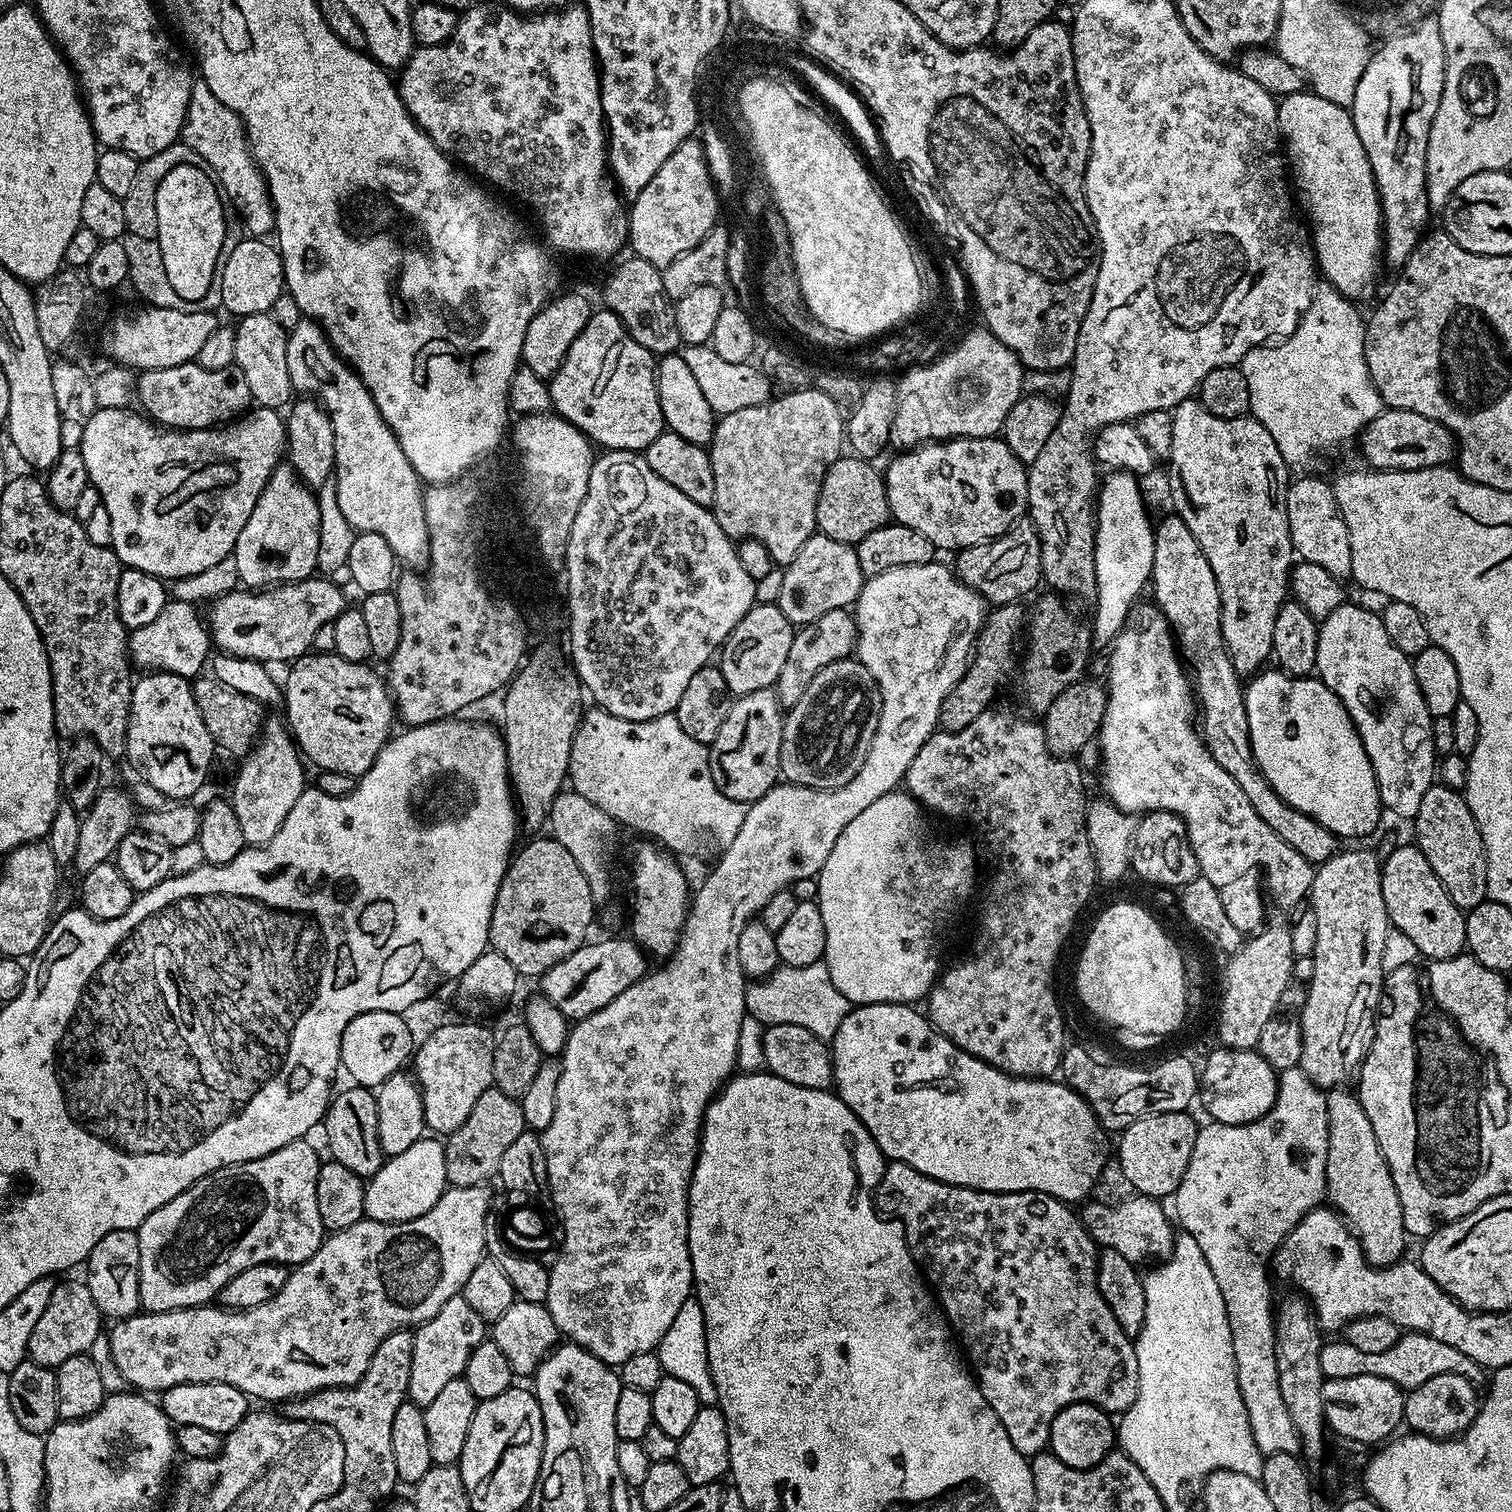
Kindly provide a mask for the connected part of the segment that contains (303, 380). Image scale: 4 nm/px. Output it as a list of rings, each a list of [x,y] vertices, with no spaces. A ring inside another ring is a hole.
[[[307,318],[300,319],[288,332],[286,366],[290,370],[293,393],[319,400],[330,418],[330,426],[334,426],[334,458],[336,459],[334,483],[338,508],[342,510],[346,520],[357,532],[382,534],[382,538],[386,538],[390,550],[394,550],[396,559],[401,565],[408,564],[404,566],[423,569],[428,562],[430,542],[424,513],[422,481],[414,466],[410,466],[410,458],[402,454],[402,446],[398,446],[398,438],[394,438],[390,426],[386,426],[370,390],[364,385],[360,375],[332,347],[327,336],[324,335],[323,328],[316,321]]]

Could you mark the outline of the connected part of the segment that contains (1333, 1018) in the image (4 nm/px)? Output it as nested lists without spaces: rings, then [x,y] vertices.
[[[1352,848],[1349,852],[1337,851],[1326,863],[1319,865],[1314,874],[1310,905],[1316,919],[1316,937],[1312,940],[1312,981],[1308,984],[1304,1009],[1298,1013],[1302,1030],[1302,1056],[1298,1067],[1309,1080],[1325,1090],[1347,1085],[1347,1080],[1357,1075],[1376,1037],[1376,1017],[1386,979],[1382,956],[1390,931],[1386,902],[1382,902],[1381,863],[1375,851]]]

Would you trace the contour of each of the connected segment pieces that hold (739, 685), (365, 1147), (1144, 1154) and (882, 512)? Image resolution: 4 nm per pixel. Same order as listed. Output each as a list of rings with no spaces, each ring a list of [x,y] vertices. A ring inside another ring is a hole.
[[[779,603],[753,604],[719,649],[718,667],[722,678],[726,678],[726,686],[733,697],[771,688],[775,685],[778,674],[782,674],[782,666],[788,657],[794,635],[794,624],[788,621],[787,614],[780,607]]]
[[[347,1086],[328,1101],[328,1111],[322,1121],[324,1136],[328,1139],[328,1153],[346,1170],[354,1170],[361,1178],[369,1178],[385,1164],[386,1157],[378,1142],[378,1106],[373,1089]]]
[[[1187,1111],[1167,1112],[1144,1116],[1119,1133],[1120,1172],[1128,1179],[1129,1189],[1139,1195],[1153,1198],[1171,1197],[1190,1166],[1190,1154],[1194,1154],[1194,1142],[1198,1124],[1188,1117]]]
[[[851,454],[841,455],[822,478],[816,507],[816,526],[823,535],[843,544],[856,545],[866,534],[889,523],[888,499],[881,469]]]

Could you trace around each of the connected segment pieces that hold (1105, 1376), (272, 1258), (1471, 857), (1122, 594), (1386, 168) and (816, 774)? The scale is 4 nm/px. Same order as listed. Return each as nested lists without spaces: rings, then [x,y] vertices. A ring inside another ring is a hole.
[[[892,1162],[892,1163],[889,1163],[889,1164],[888,1164],[888,1165],[887,1165],[887,1167],[885,1167],[885,1170],[884,1170],[884,1176],[883,1176],[883,1177],[882,1177],[882,1179],[881,1179],[881,1180],[880,1180],[880,1185],[878,1185],[878,1187],[876,1187],[876,1189],[874,1189],[874,1203],[875,1203],[875,1205],[876,1205],[876,1207],[877,1207],[877,1209],[879,1209],[879,1211],[880,1211],[880,1212],[881,1212],[881,1213],[883,1213],[883,1215],[884,1215],[884,1216],[885,1216],[885,1217],[888,1217],[888,1218],[895,1218],[895,1219],[897,1219],[897,1220],[899,1220],[899,1221],[900,1221],[900,1225],[902,1225],[902,1227],[904,1227],[904,1237],[905,1237],[905,1238],[906,1238],[906,1242],[907,1242],[907,1243],[908,1243],[908,1249],[909,1249],[909,1250],[910,1250],[910,1254],[911,1254],[911,1255],[912,1255],[912,1261],[913,1261],[913,1262],[915,1262],[915,1263],[916,1263],[916,1267],[917,1267],[917,1268],[919,1268],[919,1269],[920,1269],[920,1271],[921,1271],[921,1273],[922,1273],[922,1276],[923,1276],[923,1279],[924,1279],[924,1280],[925,1280],[925,1281],[926,1281],[926,1283],[927,1283],[927,1285],[928,1285],[928,1287],[929,1287],[929,1289],[931,1289],[931,1291],[932,1291],[932,1292],[933,1292],[933,1293],[934,1293],[934,1296],[935,1296],[935,1299],[936,1299],[936,1300],[937,1300],[937,1301],[938,1301],[938,1303],[939,1303],[939,1305],[940,1305],[940,1307],[941,1307],[941,1309],[942,1309],[942,1311],[943,1311],[943,1313],[944,1313],[944,1315],[945,1315],[945,1317],[946,1317],[946,1319],[947,1319],[947,1321],[948,1321],[948,1323],[949,1323],[949,1325],[950,1325],[950,1328],[951,1328],[951,1331],[952,1331],[952,1332],[953,1332],[953,1333],[955,1333],[955,1335],[956,1335],[956,1336],[957,1336],[957,1337],[958,1337],[958,1340],[959,1340],[959,1336],[958,1336],[958,1335],[960,1335],[960,1340],[961,1340],[961,1341],[960,1341],[960,1340],[959,1340],[959,1343],[960,1343],[960,1344],[961,1344],[961,1345],[962,1345],[962,1348],[963,1348],[963,1344],[962,1344],[962,1343],[964,1343],[964,1348],[965,1348],[965,1350],[966,1350],[966,1351],[968,1351],[968,1360],[969,1360],[969,1361],[968,1361],[968,1360],[967,1360],[967,1363],[968,1363],[968,1364],[969,1364],[969,1365],[970,1365],[970,1368],[971,1368],[971,1371],[972,1371],[972,1372],[973,1372],[973,1373],[974,1373],[974,1379],[975,1379],[975,1381],[976,1381],[976,1383],[977,1383],[977,1384],[979,1384],[979,1386],[980,1386],[980,1389],[981,1389],[981,1390],[982,1390],[982,1394],[983,1394],[983,1395],[984,1395],[984,1397],[985,1397],[985,1398],[986,1398],[986,1402],[987,1402],[987,1403],[988,1403],[988,1404],[989,1404],[989,1406],[990,1406],[990,1407],[992,1407],[992,1409],[993,1409],[993,1410],[994,1410],[994,1414],[995,1414],[995,1415],[996,1415],[996,1416],[997,1416],[997,1418],[999,1418],[999,1420],[1000,1420],[1000,1421],[1001,1421],[1001,1422],[1002,1422],[1002,1426],[1003,1426],[1003,1427],[1004,1427],[1004,1429],[1005,1429],[1005,1430],[1006,1430],[1006,1434],[1010,1434],[1010,1442],[1014,1442],[1014,1450],[1018,1450],[1018,1451],[1019,1451],[1019,1452],[1020,1452],[1020,1453],[1021,1453],[1021,1454],[1023,1454],[1023,1456],[1026,1456],[1026,1457],[1029,1457],[1029,1458],[1031,1458],[1031,1457],[1033,1457],[1033,1456],[1039,1456],[1039,1455],[1040,1455],[1040,1453],[1041,1453],[1041,1452],[1043,1452],[1043,1451],[1045,1451],[1045,1449],[1047,1449],[1047,1448],[1048,1448],[1048,1447],[1049,1447],[1049,1443],[1048,1443],[1048,1435],[1049,1435],[1049,1434],[1050,1434],[1050,1430],[1051,1430],[1051,1429],[1052,1429],[1052,1420],[1053,1420],[1053,1419],[1054,1419],[1054,1418],[1055,1418],[1055,1416],[1057,1416],[1057,1414],[1059,1414],[1059,1413],[1060,1413],[1060,1411],[1062,1411],[1062,1409],[1063,1409],[1063,1408],[1065,1408],[1065,1407],[1066,1407],[1066,1406],[1070,1406],[1070,1405],[1071,1405],[1071,1404],[1095,1404],[1095,1405],[1096,1405],[1096,1407],[1097,1407],[1097,1408],[1103,1408],[1103,1409],[1104,1409],[1104,1411],[1105,1411],[1105,1412],[1107,1412],[1107,1413],[1109,1413],[1109,1414],[1122,1414],[1122,1413],[1123,1413],[1123,1412],[1124,1412],[1124,1411],[1125,1411],[1125,1410],[1126,1410],[1126,1409],[1127,1409],[1127,1408],[1129,1408],[1129,1406],[1130,1406],[1130,1405],[1132,1405],[1132,1403],[1133,1403],[1133,1402],[1134,1402],[1134,1398],[1135,1398],[1135,1397],[1136,1397],[1136,1395],[1137,1395],[1137,1394],[1138,1394],[1138,1362],[1137,1362],[1137,1361],[1136,1361],[1136,1345],[1135,1345],[1135,1343],[1134,1343],[1134,1340],[1133,1340],[1133,1337],[1131,1337],[1131,1336],[1128,1336],[1128,1335],[1127,1335],[1127,1334],[1126,1334],[1126,1333],[1125,1333],[1125,1332],[1124,1332],[1124,1331],[1123,1331],[1123,1330],[1122,1330],[1122,1326],[1121,1326],[1121,1325],[1120,1325],[1120,1323],[1119,1323],[1119,1322],[1118,1322],[1118,1318],[1114,1318],[1114,1314],[1113,1314],[1113,1313],[1112,1313],[1112,1308],[1111,1308],[1111,1307],[1110,1307],[1110,1306],[1109,1306],[1109,1304],[1108,1304],[1108,1303],[1106,1303],[1106,1301],[1104,1301],[1104,1299],[1103,1299],[1103,1298],[1102,1298],[1102,1294],[1101,1294],[1101,1293],[1100,1293],[1100,1291],[1099,1291],[1099,1290],[1098,1290],[1098,1282],[1097,1282],[1097,1281],[1096,1281],[1096,1262],[1097,1262],[1097,1259],[1098,1259],[1098,1245],[1097,1245],[1097,1243],[1096,1243],[1096,1241],[1095,1241],[1095,1240],[1093,1240],[1093,1238],[1092,1238],[1092,1235],[1091,1235],[1091,1234],[1089,1234],[1089,1232],[1087,1232],[1087,1231],[1086,1231],[1086,1229],[1084,1229],[1084,1224],[1083,1224],[1083,1223],[1081,1223],[1081,1221],[1080,1221],[1080,1218],[1079,1218],[1079,1215],[1077,1215],[1077,1213],[1076,1213],[1076,1212],[1075,1212],[1075,1211],[1073,1211],[1073,1212],[1071,1212],[1071,1210],[1070,1210],[1070,1209],[1068,1209],[1068,1208],[1071,1208],[1071,1207],[1069,1207],[1069,1205],[1068,1205],[1068,1204],[1067,1204],[1067,1203],[1065,1203],[1065,1201],[1062,1201],[1062,1200],[1059,1200],[1059,1199],[1058,1199],[1058,1198],[1054,1198],[1054,1197],[1053,1197],[1053,1196],[1051,1196],[1051,1195],[1050,1195],[1050,1194],[1046,1194],[1046,1193],[1045,1193],[1045,1192],[983,1192],[983,1191],[982,1191],[982,1190],[978,1190],[978,1189],[977,1189],[977,1188],[963,1188],[963,1187],[962,1187],[962,1186],[958,1186],[958,1185],[957,1185],[957,1184],[947,1184],[947,1183],[946,1183],[946,1182],[942,1182],[942,1181],[941,1181],[941,1180],[935,1180],[935,1179],[934,1179],[934,1178],[930,1178],[930,1177],[929,1177],[929,1176],[927,1176],[927,1175],[926,1175],[926,1174],[922,1174],[922,1173],[921,1173],[921,1172],[919,1172],[919,1171],[918,1171],[918,1170],[914,1170],[914,1169],[913,1169],[913,1168],[911,1168],[911,1166],[909,1166],[909,1164],[902,1164],[902,1163],[899,1163],[899,1162]]]
[[[301,1138],[266,1154],[262,1158],[254,1158],[250,1162],[231,1164],[225,1168],[219,1168],[209,1176],[203,1176],[198,1182],[194,1182],[182,1194],[170,1198],[154,1214],[147,1216],[141,1222],[136,1237],[138,1238],[138,1250],[140,1251],[140,1263],[138,1265],[138,1296],[140,1292],[141,1309],[144,1312],[177,1312],[179,1308],[199,1308],[215,1301],[220,1291],[242,1270],[259,1264],[283,1264],[295,1266],[314,1258],[314,1254],[322,1246],[326,1238],[326,1230],[322,1226],[322,1214],[318,1214],[318,1170],[322,1163],[322,1156],[319,1156],[314,1149],[308,1145],[307,1139]]]
[[[1433,782],[1422,797],[1422,806],[1414,817],[1416,837],[1414,843],[1426,854],[1426,862],[1438,874],[1446,894],[1461,910],[1478,906],[1488,895],[1488,859],[1484,853],[1482,834],[1478,822],[1464,800],[1463,791],[1448,788],[1441,782]]]
[[[1115,470],[1103,477],[1094,505],[1096,510],[1096,541],[1094,570],[1096,571],[1096,613],[1090,619],[1091,647],[1107,649],[1123,628],[1128,611],[1141,599],[1140,591],[1152,579],[1154,562],[1154,520],[1144,509],[1141,481],[1129,472]]]
[[[1425,18],[1415,27],[1409,27],[1403,34],[1385,39],[1373,51],[1362,74],[1362,82],[1355,91],[1354,102],[1350,109],[1354,130],[1358,130],[1358,138],[1362,138],[1366,158],[1370,158],[1370,170],[1374,174],[1376,189],[1380,195],[1380,213],[1384,215],[1382,248],[1386,253],[1387,263],[1389,260],[1396,266],[1403,266],[1408,261],[1410,254],[1416,249],[1429,227],[1427,226],[1430,209],[1426,182],[1426,150],[1430,138],[1430,126],[1434,122],[1434,114],[1438,114],[1444,87],[1446,87],[1444,43],[1440,33],[1440,22],[1436,18]]]
[[[855,658],[839,660],[818,670],[814,682],[806,686],[806,694],[798,698],[793,708],[787,709],[784,718],[780,747],[780,770],[783,779],[789,784],[801,784],[807,788],[846,786],[846,782],[850,782],[850,778],[858,774],[858,766],[862,766],[866,750],[870,750],[874,730],[878,730],[879,717],[880,691],[876,688],[876,679],[859,660]]]

